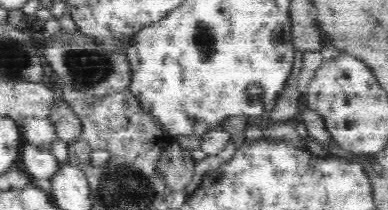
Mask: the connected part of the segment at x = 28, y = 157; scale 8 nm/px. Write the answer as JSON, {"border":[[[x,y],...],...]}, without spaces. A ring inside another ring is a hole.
{"border":[[[24,145],[21,167],[30,174],[33,185],[46,191],[52,190],[52,180],[62,172],[62,164],[48,149]]]}

